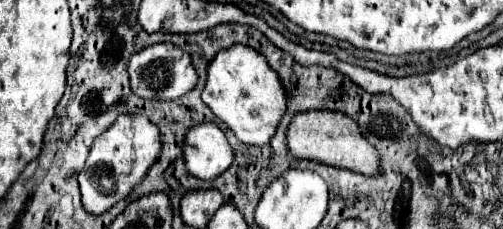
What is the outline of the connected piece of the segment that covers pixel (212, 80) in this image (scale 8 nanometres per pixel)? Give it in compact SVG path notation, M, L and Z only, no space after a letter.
M236 43L228 49L218 51L218 57L206 67L206 85L202 101L212 113L228 125L238 141L248 145L264 145L276 131L278 121L286 109L286 91L276 75L270 69L266 59L256 53L252 47Z

